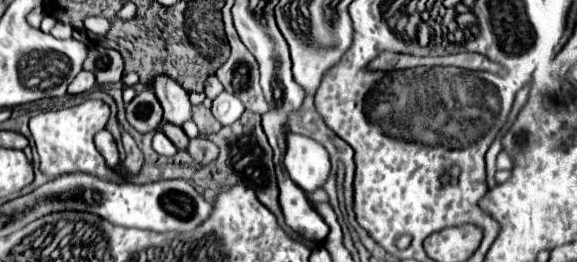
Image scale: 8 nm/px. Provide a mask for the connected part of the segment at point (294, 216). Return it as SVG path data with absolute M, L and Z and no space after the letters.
M276 167L278 185L280 185L280 203L286 225L306 239L324 241L328 235L328 225L320 213L312 207L306 193L288 177L284 167Z

